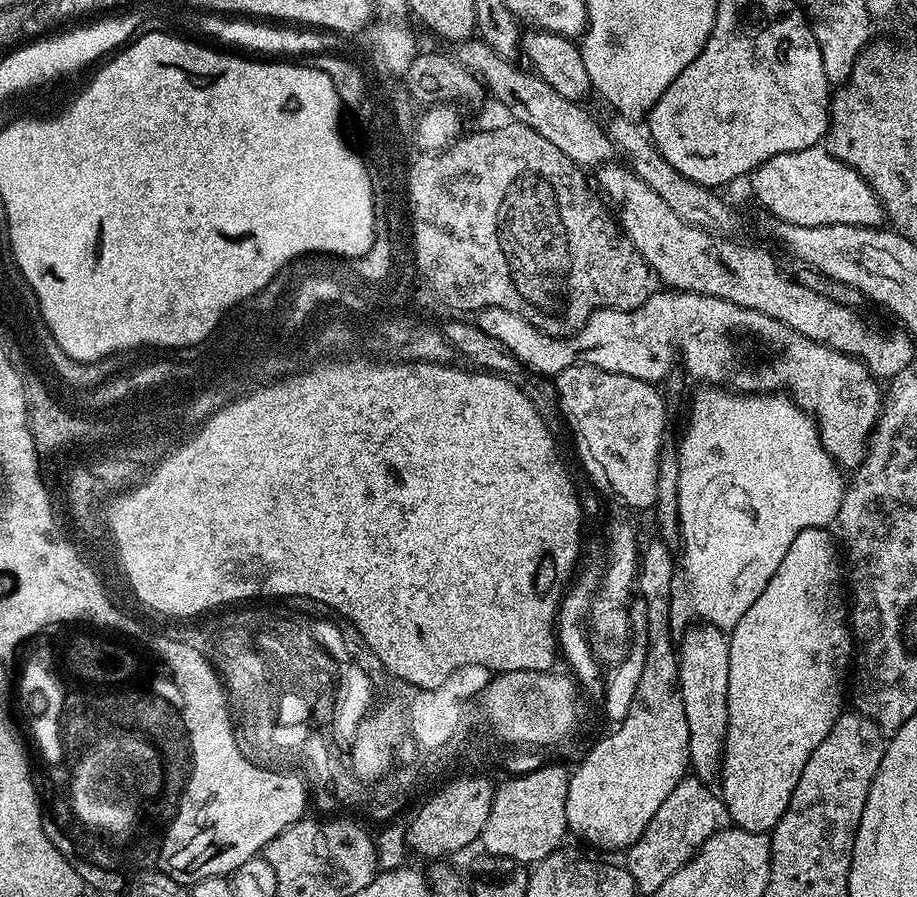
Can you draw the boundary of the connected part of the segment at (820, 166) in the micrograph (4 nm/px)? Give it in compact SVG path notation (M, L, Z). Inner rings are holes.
M817 146L807 148L806 150L798 150L797 152L787 152L786 154L778 154L774 158L770 158L766 162L762 162L750 173L750 181L752 180L752 192L760 199L760 204L765 209L765 213L777 216L779 220L786 222L794 222L794 226L826 226L827 224L841 224L842 226L860 226L862 228L874 228L885 223L884 207L880 205L880 199L874 194L874 190L861 176L850 166L846 166L838 158L834 158L828 153L827 147Z

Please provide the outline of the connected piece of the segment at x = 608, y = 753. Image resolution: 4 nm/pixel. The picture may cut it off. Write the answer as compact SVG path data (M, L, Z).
M656 538L643 549L637 568L636 588L641 592L646 614L648 646L643 655L643 670L635 686L634 698L626 718L619 721L618 730L598 741L582 762L569 775L566 814L569 831L590 844L614 850L627 849L648 828L658 807L670 796L671 790L687 775L689 762L689 726L686 721L685 703L680 690L679 655L676 638L672 636L672 590L674 588L673 549Z

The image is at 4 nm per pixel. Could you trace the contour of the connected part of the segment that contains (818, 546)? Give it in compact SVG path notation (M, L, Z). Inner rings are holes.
M807 528L802 530L802 534L798 534L798 538L794 538L794 542L790 542L790 550L786 550L786 558L782 558L782 562L778 566L778 570L774 570L774 578L770 578L770 582L766 582L766 590L762 594L758 594L758 598L754 602L754 606L750 606L750 610L746 610L746 614L742 614L742 618L737 622L735 628L731 629L728 636L728 649L730 650L730 686L728 687L728 733L724 739L724 759L720 762L720 770L718 773L719 795L724 801L724 807L728 810L728 820L735 827L744 828L748 832L771 833L776 824L782 818L782 814L786 814L786 806L790 806L790 798L794 794L794 786L798 786L798 778L802 778L802 770L806 766L806 762L810 758L810 754L814 754L814 750L818 750L818 742L822 742L822 738L826 738L826 734L830 734L830 730L834 726L834 722L838 722L840 713L846 708L846 684L844 688L844 679L850 676L850 661L854 656L854 637L850 631L850 610L849 601L846 599L846 584L840 581L840 555L838 544L832 541L831 531L828 528Z

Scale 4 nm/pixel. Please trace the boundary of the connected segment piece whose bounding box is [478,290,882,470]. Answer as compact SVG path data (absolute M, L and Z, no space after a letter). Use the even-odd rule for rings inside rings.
M656 290L637 308L603 308L590 314L582 330L566 337L547 336L546 333L538 331L533 324L526 322L526 318L501 308L482 309L478 314L478 323L480 329L486 330L492 342L497 345L500 343L506 351L513 352L526 367L533 368L548 378L555 378L559 372L575 364L589 364L614 374L626 374L630 378L664 382L673 375L675 368L672 367L675 366L676 355L680 352L680 360L685 368L683 371L689 377L692 375L696 380L704 380L700 382L705 385L723 386L741 394L787 394L796 401L796 405L803 412L815 420L825 450L844 470L855 470L860 467L865 454L868 453L868 441L872 439L872 431L876 429L876 421L879 420L882 411L882 388L879 388L881 385L861 360L834 350L827 344L806 338L790 330L790 326L758 310L743 308L734 302L726 302L713 296Z

